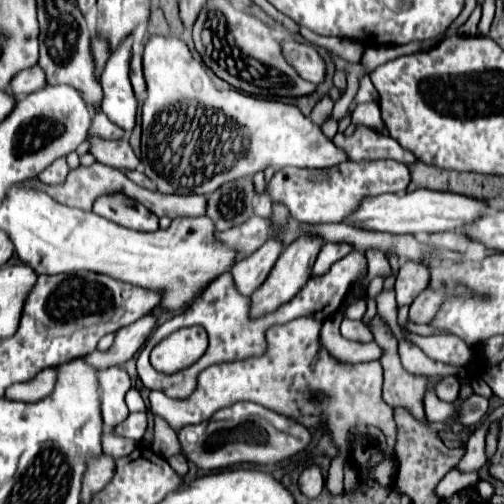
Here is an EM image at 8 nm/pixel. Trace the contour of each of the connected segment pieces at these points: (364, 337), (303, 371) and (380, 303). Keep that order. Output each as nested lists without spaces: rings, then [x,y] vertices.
[[[343,319],[341,321],[341,333],[345,339],[360,343],[368,343],[373,340],[373,334],[369,333],[369,328],[362,321]]]
[[[299,317],[285,325],[273,325],[265,331],[267,349],[259,357],[247,357],[243,361],[211,365],[197,377],[197,389],[187,399],[169,399],[161,391],[151,391],[151,411],[167,419],[173,429],[201,423],[215,411],[231,407],[237,401],[251,401],[263,405],[275,413],[281,413],[307,429],[323,427],[333,445],[345,455],[351,455],[353,439],[371,435],[379,441],[385,457],[373,465],[365,479],[367,487],[389,487],[397,475],[395,437],[397,425],[393,419],[393,407],[381,399],[383,369],[379,361],[367,363],[341,363],[319,343],[321,323],[313,317]]]
[[[381,289],[377,299],[377,311],[379,315],[391,325],[391,329],[397,329],[397,303],[395,303],[395,289]]]

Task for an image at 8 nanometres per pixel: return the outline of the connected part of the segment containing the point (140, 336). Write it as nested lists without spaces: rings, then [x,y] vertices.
[[[151,311],[151,313],[143,315],[141,319],[137,319],[135,323],[121,327],[115,333],[115,341],[109,351],[105,351],[105,353],[93,351],[91,355],[85,357],[85,361],[89,365],[93,365],[97,371],[107,369],[107,367],[121,367],[145,345],[147,337],[155,329],[155,325],[157,325],[157,315],[155,315],[155,311]]]

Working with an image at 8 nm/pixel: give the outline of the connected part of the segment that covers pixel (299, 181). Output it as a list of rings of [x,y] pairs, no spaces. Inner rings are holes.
[[[345,161],[329,169],[297,169],[283,167],[269,181],[269,193],[273,201],[281,201],[289,207],[289,213],[299,223],[337,223],[345,221],[365,197],[383,193],[399,193],[409,185],[409,169],[399,161]]]

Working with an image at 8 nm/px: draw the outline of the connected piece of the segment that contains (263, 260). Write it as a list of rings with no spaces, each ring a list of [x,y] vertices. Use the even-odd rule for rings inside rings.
[[[273,235],[265,241],[265,245],[261,245],[261,249],[257,249],[253,255],[249,255],[231,269],[235,285],[243,295],[251,295],[267,279],[269,271],[281,255],[281,249],[283,243],[279,241],[279,237]]]

